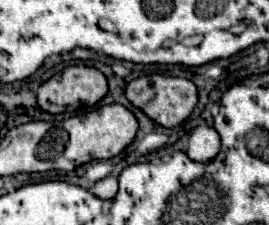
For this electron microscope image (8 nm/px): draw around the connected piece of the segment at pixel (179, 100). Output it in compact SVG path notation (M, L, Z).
M162 74L142 76L142 78L136 78L136 80L128 82L128 86L126 86L126 98L136 108L140 108L148 118L152 118L156 124L160 124L164 128L174 128L180 122L184 122L190 116L190 112L194 110L196 102L198 102L196 86L190 80L162 76Z

